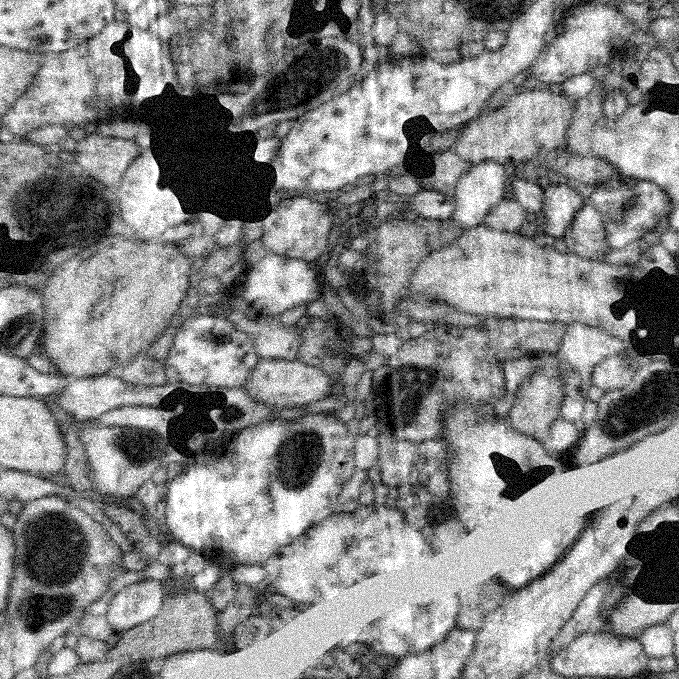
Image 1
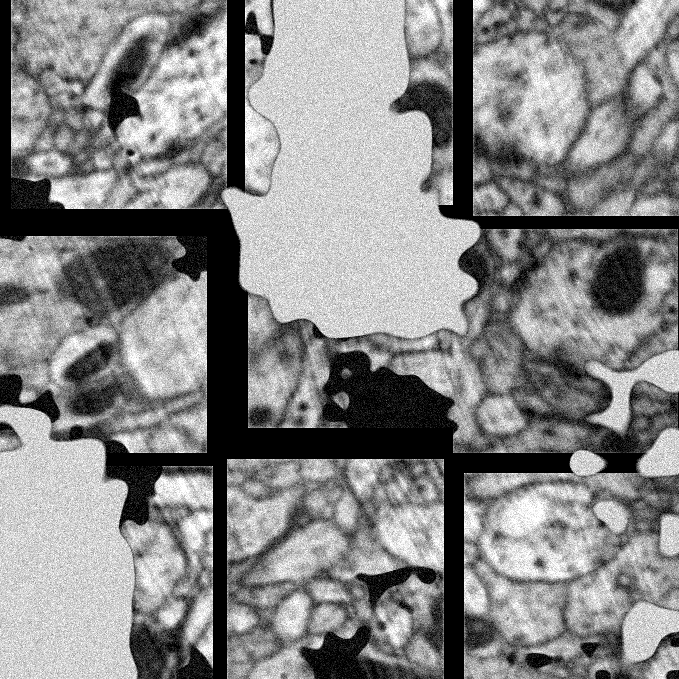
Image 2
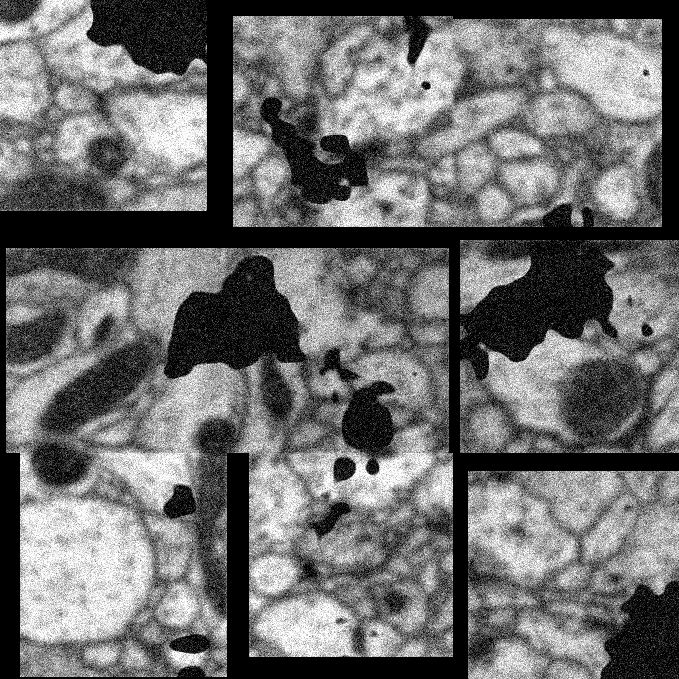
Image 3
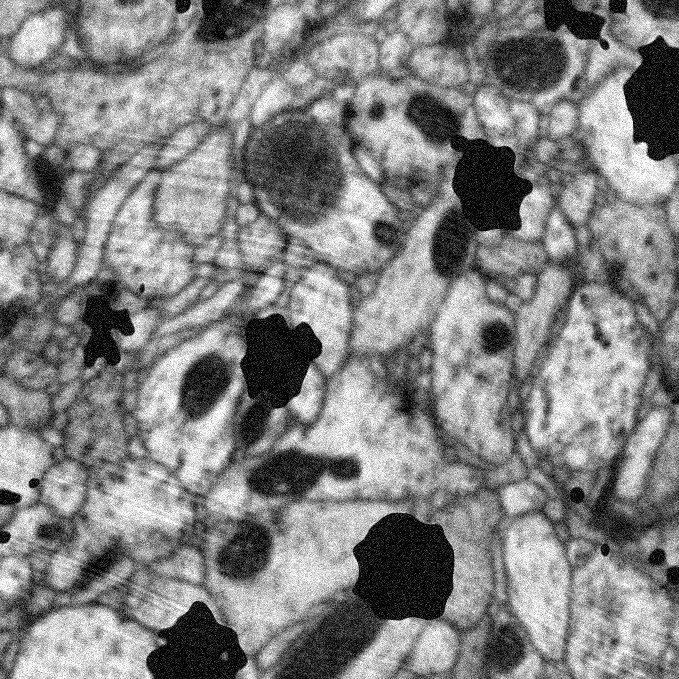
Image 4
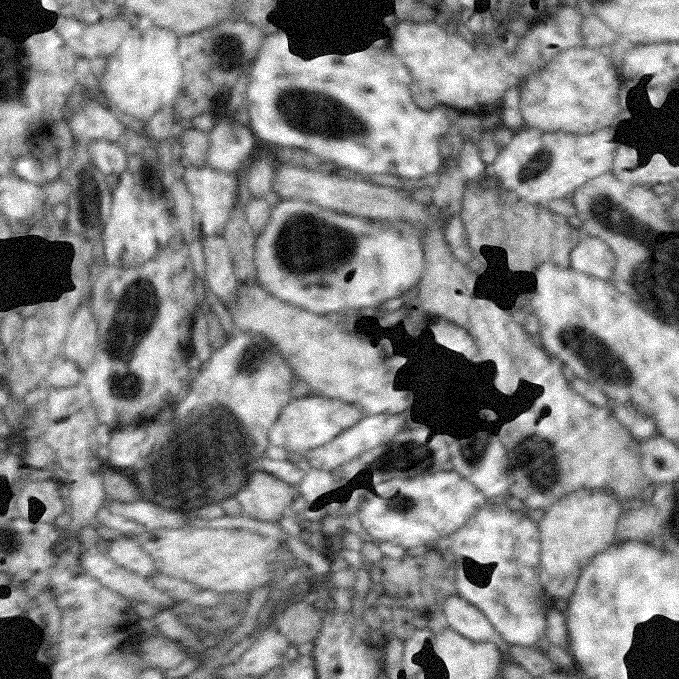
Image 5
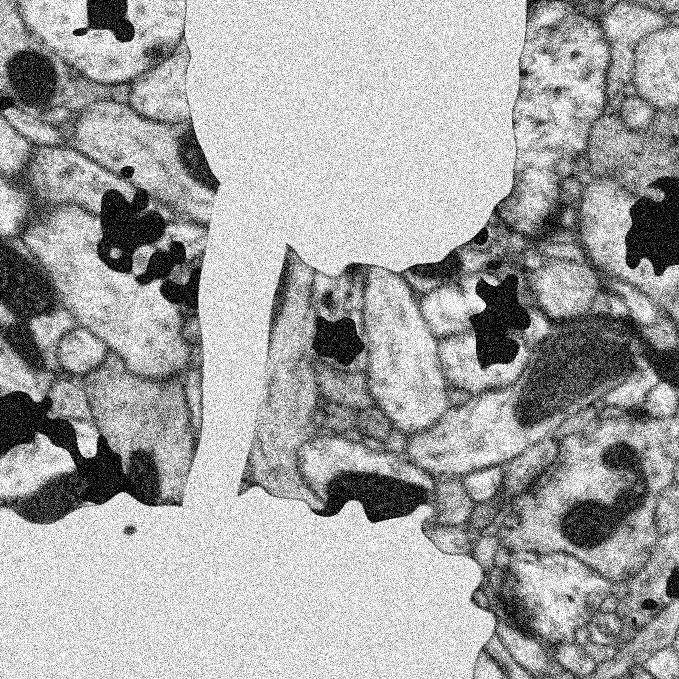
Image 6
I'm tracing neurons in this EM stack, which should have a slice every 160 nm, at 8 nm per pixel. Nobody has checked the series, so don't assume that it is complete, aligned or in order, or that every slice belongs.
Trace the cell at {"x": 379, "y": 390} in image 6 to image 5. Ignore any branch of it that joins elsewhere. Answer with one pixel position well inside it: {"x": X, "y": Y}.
{"x": 342, "y": 367}

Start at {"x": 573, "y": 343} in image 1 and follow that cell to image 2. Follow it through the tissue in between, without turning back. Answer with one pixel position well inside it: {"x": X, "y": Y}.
{"x": 192, "y": 530}

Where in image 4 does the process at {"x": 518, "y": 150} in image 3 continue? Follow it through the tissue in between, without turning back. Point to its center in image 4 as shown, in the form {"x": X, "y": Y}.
{"x": 558, "y": 239}

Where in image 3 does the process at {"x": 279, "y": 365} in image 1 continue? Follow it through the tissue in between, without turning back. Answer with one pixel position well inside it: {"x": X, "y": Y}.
{"x": 393, "y": 376}

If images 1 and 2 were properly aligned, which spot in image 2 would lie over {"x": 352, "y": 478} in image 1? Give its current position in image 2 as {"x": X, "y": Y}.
{"x": 493, "y": 11}

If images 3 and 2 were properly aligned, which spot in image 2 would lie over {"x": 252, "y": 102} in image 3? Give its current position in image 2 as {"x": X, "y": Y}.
{"x": 71, "y": 131}

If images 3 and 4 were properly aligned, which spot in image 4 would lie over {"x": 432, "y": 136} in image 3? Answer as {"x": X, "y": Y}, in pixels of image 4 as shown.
{"x": 542, "y": 316}

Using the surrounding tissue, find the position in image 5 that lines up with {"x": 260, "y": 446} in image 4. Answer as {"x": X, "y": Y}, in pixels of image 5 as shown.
{"x": 447, "y": 450}

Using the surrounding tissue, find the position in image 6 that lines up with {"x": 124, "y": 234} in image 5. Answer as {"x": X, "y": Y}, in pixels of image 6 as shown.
{"x": 576, "y": 583}

